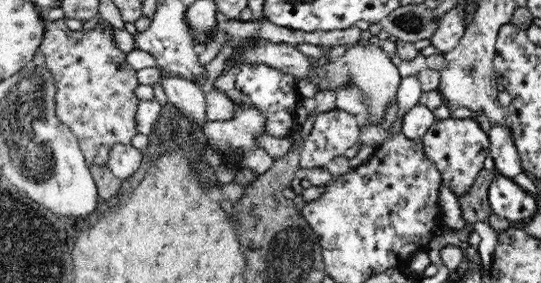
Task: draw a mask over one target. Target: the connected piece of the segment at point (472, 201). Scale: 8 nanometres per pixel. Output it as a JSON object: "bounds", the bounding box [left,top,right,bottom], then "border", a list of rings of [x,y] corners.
{"bounds":[457,168,502,223],"border":[[[482,168],[470,189],[465,194],[457,196],[462,217],[467,223],[487,222],[488,216],[493,213],[489,204],[488,188],[496,174],[502,176],[497,169]]]}

